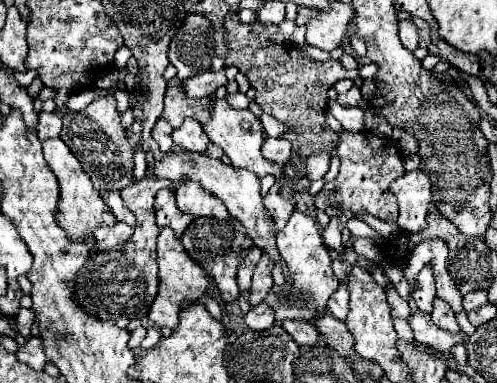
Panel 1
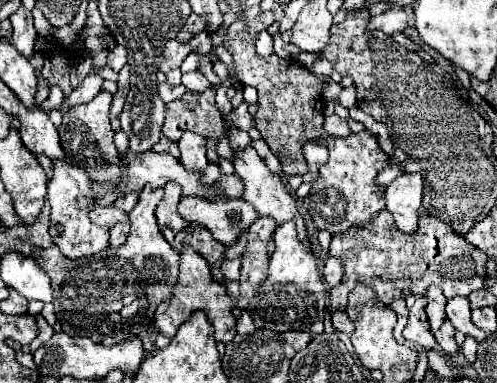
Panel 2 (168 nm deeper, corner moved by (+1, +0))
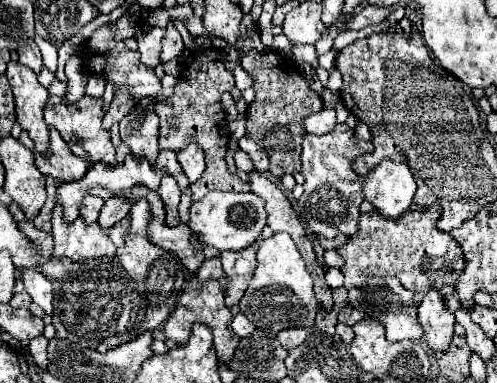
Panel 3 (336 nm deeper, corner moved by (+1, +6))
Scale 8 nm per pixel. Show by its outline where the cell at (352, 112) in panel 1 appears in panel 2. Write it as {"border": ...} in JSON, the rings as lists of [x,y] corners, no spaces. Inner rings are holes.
{"border":[[[328,115],[322,129],[324,129],[324,135],[328,135],[328,137],[346,137],[350,133],[348,123],[344,119],[340,119],[338,115]]]}

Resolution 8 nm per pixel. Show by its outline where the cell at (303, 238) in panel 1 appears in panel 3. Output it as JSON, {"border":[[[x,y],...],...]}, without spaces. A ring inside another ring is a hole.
{"border":[[[274,233],[270,239],[260,243],[256,257],[258,267],[246,295],[240,299],[240,311],[244,311],[244,315],[250,317],[258,329],[270,333],[278,333],[290,327],[312,329],[318,313],[318,301],[312,289],[312,277],[306,271],[306,263],[300,257],[292,237],[288,233]]]}

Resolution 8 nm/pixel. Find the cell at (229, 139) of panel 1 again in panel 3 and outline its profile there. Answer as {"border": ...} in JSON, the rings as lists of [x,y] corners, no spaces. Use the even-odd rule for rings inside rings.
{"border":[[[256,169],[250,171],[250,187],[252,187],[252,193],[256,193],[258,197],[262,197],[262,199],[266,201],[268,227],[270,227],[274,233],[278,233],[278,231],[286,231],[286,233],[294,239],[296,247],[300,247],[300,253],[302,253],[302,257],[304,257],[304,261],[306,261],[306,267],[308,267],[308,273],[310,273],[312,279],[314,279],[316,299],[324,305],[326,311],[330,311],[330,307],[332,307],[332,293],[330,293],[330,287],[328,287],[328,283],[326,283],[326,279],[324,279],[324,269],[322,269],[322,267],[318,265],[318,261],[316,261],[316,253],[314,253],[314,249],[312,249],[312,239],[306,235],[306,227],[304,227],[304,223],[300,221],[298,213],[294,211],[292,203],[288,201],[288,197],[282,193],[282,189],[280,189],[274,181],[270,181],[264,173],[258,173]]]}

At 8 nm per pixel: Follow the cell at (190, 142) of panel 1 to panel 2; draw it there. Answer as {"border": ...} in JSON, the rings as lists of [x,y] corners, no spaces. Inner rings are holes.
{"border":[[[184,131],[182,139],[178,141],[180,147],[180,163],[184,163],[184,167],[188,167],[188,171],[204,171],[208,165],[206,159],[206,139],[192,133],[192,131]]]}

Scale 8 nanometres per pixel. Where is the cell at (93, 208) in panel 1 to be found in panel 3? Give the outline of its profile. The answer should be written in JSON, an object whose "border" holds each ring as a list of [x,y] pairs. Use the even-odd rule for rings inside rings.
{"border":[[[56,203],[52,211],[52,237],[54,237],[54,257],[68,257],[72,261],[112,257],[116,245],[102,231],[100,223],[86,223],[82,217],[68,223],[62,217],[62,207]]]}

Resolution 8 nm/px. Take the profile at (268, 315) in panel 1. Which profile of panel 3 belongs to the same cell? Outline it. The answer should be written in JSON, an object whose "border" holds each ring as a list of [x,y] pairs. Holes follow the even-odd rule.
{"border":[[[238,313],[238,315],[234,317],[234,321],[232,321],[232,329],[234,329],[236,335],[248,337],[248,335],[254,331],[254,325],[248,321],[248,317],[246,317],[244,313]]]}

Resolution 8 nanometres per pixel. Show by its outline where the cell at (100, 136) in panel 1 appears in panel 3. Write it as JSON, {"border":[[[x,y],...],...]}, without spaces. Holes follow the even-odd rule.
{"border":[[[49,95],[43,117],[50,127],[56,127],[60,131],[62,139],[68,143],[68,147],[74,155],[78,155],[82,159],[88,159],[92,163],[96,163],[96,161],[114,163],[116,161],[116,151],[114,151],[114,145],[110,141],[110,133],[102,127],[102,115],[104,115],[102,105],[104,105],[102,97],[84,95],[78,103],[64,105],[64,103],[60,103],[59,97]]]}

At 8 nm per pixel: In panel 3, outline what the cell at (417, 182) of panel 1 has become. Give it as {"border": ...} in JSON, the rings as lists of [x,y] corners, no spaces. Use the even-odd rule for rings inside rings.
{"border":[[[382,161],[364,179],[364,199],[370,201],[384,217],[400,219],[412,205],[416,193],[416,179],[408,165],[396,161]]]}

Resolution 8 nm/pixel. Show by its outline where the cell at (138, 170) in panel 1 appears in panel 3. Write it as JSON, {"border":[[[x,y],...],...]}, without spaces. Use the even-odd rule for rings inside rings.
{"border":[[[121,197],[111,198],[106,201],[98,218],[102,229],[107,231],[118,221],[124,219],[128,215],[131,206],[127,200]]]}

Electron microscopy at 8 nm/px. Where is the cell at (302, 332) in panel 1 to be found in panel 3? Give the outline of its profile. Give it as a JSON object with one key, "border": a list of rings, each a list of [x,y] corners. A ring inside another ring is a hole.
{"border":[[[284,329],[284,331],[280,331],[276,337],[280,339],[282,347],[290,351],[292,347],[300,345],[300,343],[306,339],[306,335],[308,335],[308,329]]]}

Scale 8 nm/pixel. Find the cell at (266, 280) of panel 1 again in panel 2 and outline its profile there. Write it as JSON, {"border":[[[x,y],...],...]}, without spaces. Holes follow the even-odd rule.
{"border":[[[260,217],[252,229],[246,235],[246,249],[240,255],[242,267],[240,267],[240,297],[238,297],[238,307],[246,309],[248,301],[252,299],[254,291],[258,289],[260,283],[264,283],[266,273],[268,273],[268,253],[266,253],[266,243],[268,237],[274,233],[276,223],[272,217]]]}

